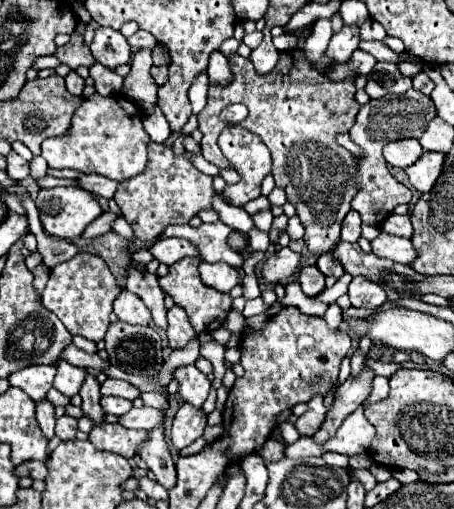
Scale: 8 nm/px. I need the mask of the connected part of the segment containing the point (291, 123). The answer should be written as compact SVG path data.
M300 28L294 32L300 36L298 46L280 52L278 64L268 74L258 74L252 60L242 58L240 54L232 54L228 62L234 78L228 86L210 86L208 104L198 114L198 128L204 134L200 142L202 156L218 168L232 168L232 164L228 164L216 142L216 138L224 130L220 112L224 102L242 102L248 108L248 118L242 126L256 132L270 148L272 176L276 188L282 188L286 192L288 202L294 204L296 216L300 218L306 230L304 242L308 250L320 256L324 252L330 252L340 240L342 220L346 212L350 212L352 196L356 196L358 192L356 156L342 148L336 142L336 136L342 132L350 132L360 104L354 98L356 76L350 76L342 82L334 82L328 78L328 68L332 68L334 64L332 60L328 60L326 54L316 62L306 58L306 30L308 28Z

